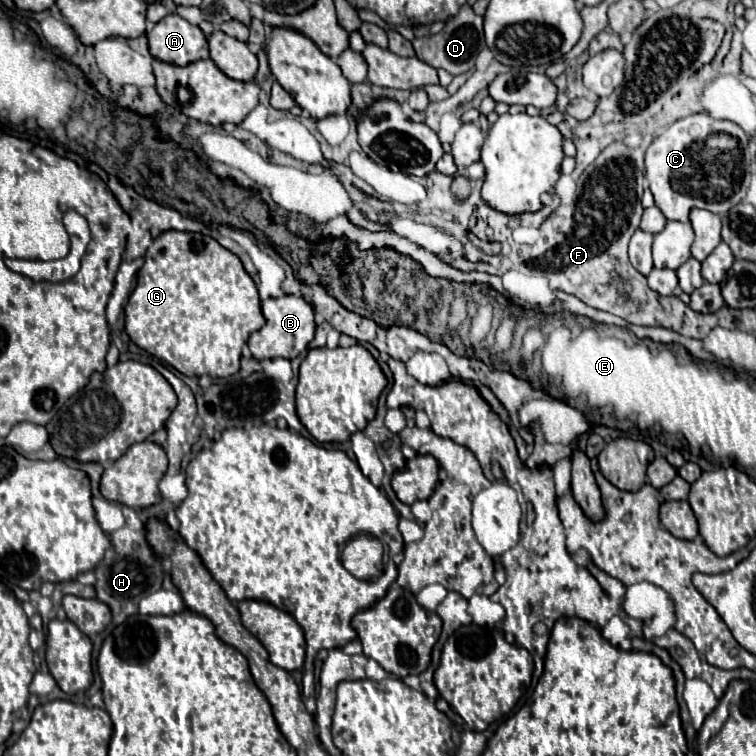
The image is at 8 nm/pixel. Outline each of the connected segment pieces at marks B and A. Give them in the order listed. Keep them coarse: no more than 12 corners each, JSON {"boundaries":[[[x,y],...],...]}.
{"boundaries":[[[300,296],[262,302],[266,326],[248,338],[256,360],[296,358],[314,340]],[[178,14],[154,24],[150,54],[186,66],[208,58],[208,40]]]}

